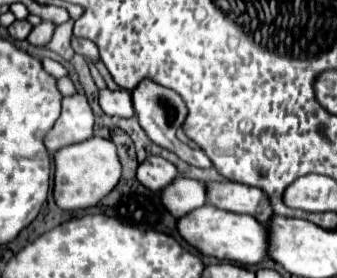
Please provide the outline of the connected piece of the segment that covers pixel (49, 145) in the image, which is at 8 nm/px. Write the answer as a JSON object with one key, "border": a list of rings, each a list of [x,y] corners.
{"border":[[[76,93],[70,97],[62,97],[62,115],[56,119],[54,127],[46,133],[44,145],[50,153],[58,149],[80,143],[92,137],[94,129],[94,115],[86,101],[84,93]]]}

